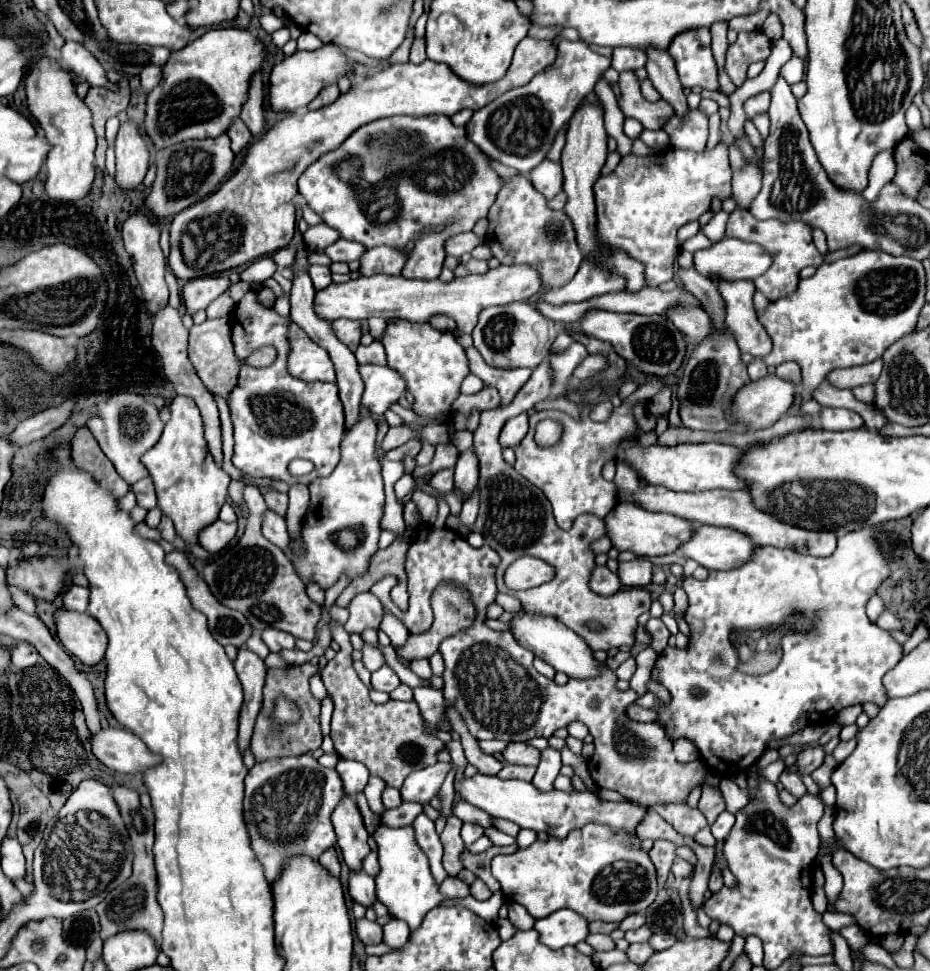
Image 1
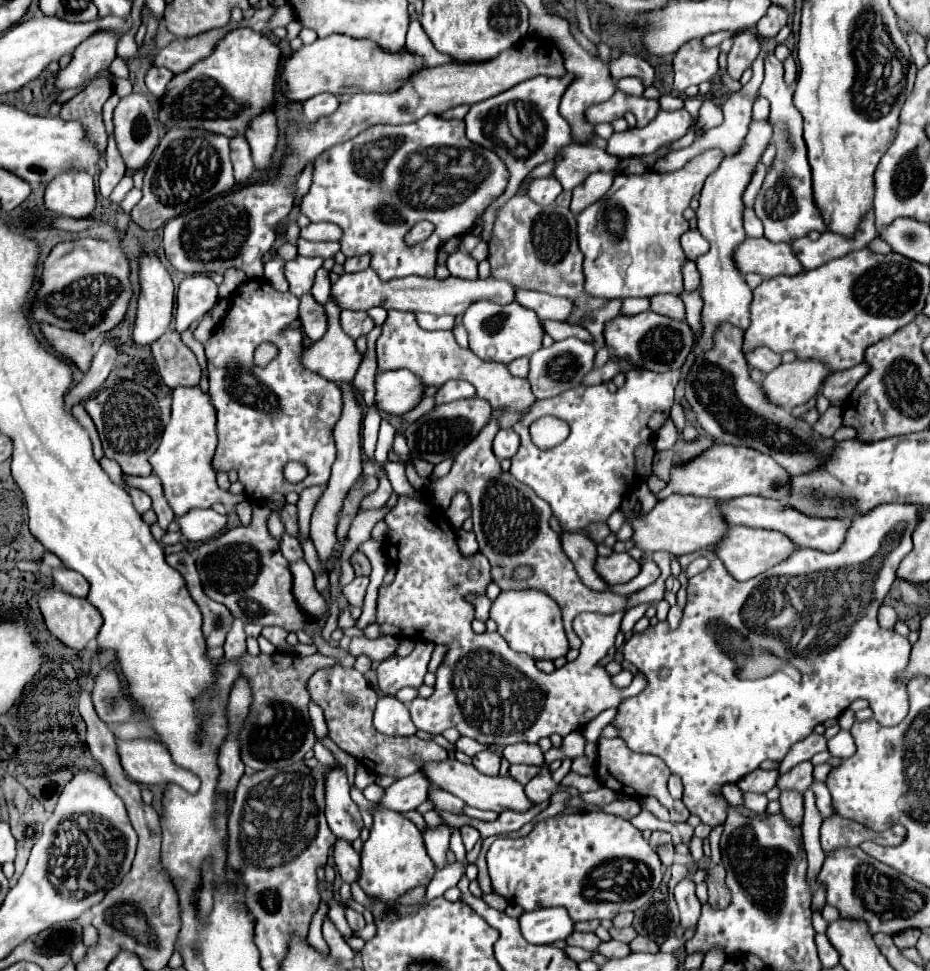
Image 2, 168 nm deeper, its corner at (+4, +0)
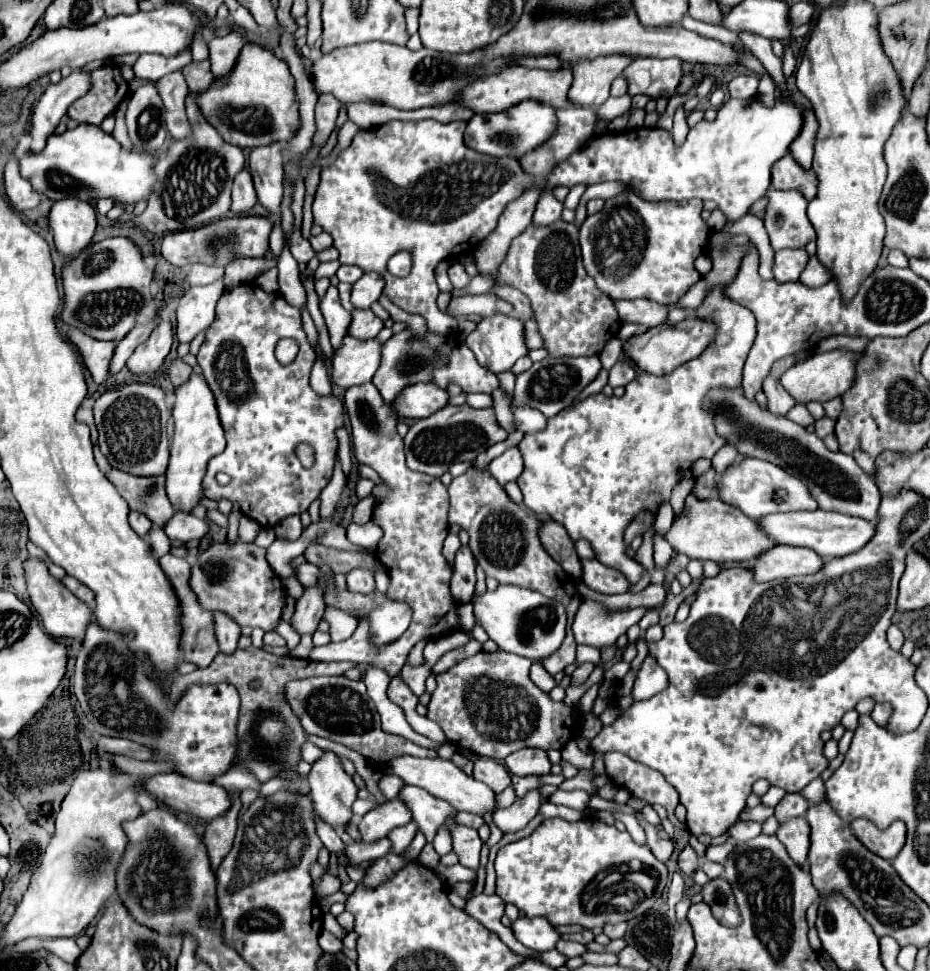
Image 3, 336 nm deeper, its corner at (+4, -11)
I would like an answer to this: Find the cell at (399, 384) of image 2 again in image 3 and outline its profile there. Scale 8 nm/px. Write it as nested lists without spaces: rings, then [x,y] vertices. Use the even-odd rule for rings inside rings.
[[[418,383],[412,387],[404,387],[404,391],[392,403],[392,411],[402,419],[422,419],[442,409],[448,401],[446,389],[440,389],[432,383]]]

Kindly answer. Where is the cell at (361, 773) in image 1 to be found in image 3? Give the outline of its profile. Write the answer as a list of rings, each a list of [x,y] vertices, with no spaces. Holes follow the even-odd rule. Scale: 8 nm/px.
[[[304,743],[302,745],[302,757],[304,757],[304,761],[316,763],[316,759],[320,759],[320,755],[324,755],[324,751],[320,747],[316,747],[312,743]]]

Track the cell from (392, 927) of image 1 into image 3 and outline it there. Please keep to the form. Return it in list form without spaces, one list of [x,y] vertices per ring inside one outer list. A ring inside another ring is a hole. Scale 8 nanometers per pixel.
[[[330,913],[324,915],[324,929],[330,931],[332,935],[336,935],[338,939],[344,939],[344,937],[346,937],[346,931],[336,923],[336,919],[334,919]]]

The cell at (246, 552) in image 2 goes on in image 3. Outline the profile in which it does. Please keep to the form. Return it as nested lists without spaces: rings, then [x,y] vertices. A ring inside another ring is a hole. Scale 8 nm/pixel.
[[[236,541],[232,545],[214,543],[204,549],[190,575],[190,587],[198,595],[200,605],[208,611],[222,611],[230,615],[240,627],[274,631],[282,619],[286,589],[280,577],[270,569],[264,555],[266,551],[262,547],[244,541]]]

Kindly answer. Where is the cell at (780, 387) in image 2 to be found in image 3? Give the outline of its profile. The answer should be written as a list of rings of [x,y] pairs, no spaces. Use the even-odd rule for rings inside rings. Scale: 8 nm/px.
[[[842,349],[830,351],[830,353],[816,353],[816,355],[810,355],[806,361],[792,365],[782,375],[780,383],[792,395],[792,399],[796,399],[798,405],[806,405],[810,401],[826,403],[828,399],[834,399],[834,397],[842,395],[844,391],[848,391],[848,387],[854,383],[858,359],[860,359],[860,355],[850,353],[850,351],[842,351]]]

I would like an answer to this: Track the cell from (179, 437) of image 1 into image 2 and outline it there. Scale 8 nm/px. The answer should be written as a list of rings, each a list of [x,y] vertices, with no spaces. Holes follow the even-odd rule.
[[[180,386],[172,392],[172,416],[164,428],[162,442],[158,450],[150,456],[154,474],[162,480],[164,494],[176,516],[186,514],[190,508],[210,508],[214,502],[220,502],[228,508],[244,500],[244,494],[234,496],[224,492],[216,484],[216,472],[212,470],[212,456],[216,450],[216,410],[210,404],[208,394],[198,386]]]

